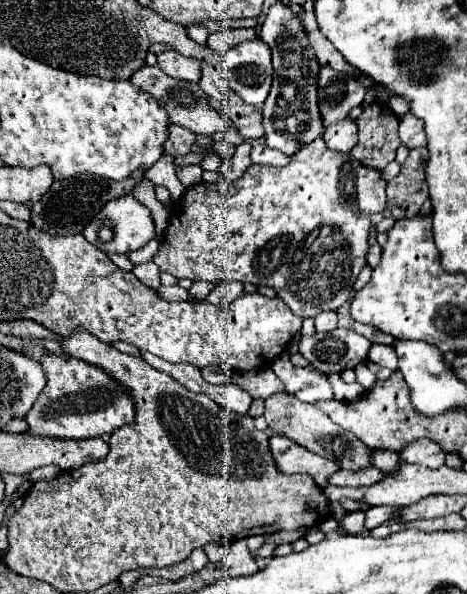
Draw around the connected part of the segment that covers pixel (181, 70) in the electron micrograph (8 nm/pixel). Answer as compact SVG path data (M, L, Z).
M166 50L166 52L158 54L158 68L162 72L166 72L168 76L178 78L178 80L186 80L186 82L198 82L200 80L198 60L186 58L186 56L178 54L176 50Z

